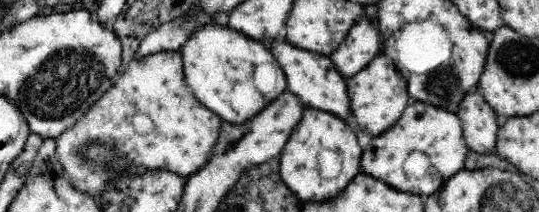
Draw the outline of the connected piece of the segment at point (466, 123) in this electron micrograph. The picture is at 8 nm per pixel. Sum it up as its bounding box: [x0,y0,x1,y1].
[457,89,498,154]

